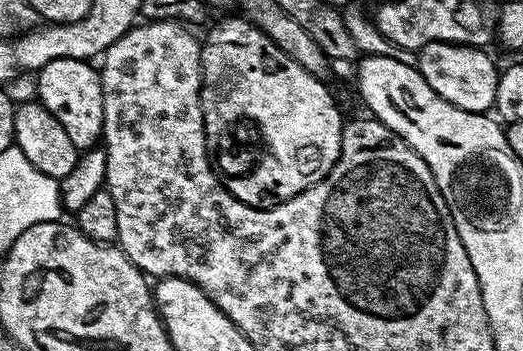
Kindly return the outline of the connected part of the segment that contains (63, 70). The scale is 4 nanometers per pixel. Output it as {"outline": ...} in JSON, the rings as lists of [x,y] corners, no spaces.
{"outline":[[[58,58],[46,62],[42,66],[36,80],[36,92],[38,103],[66,130],[70,137],[70,142],[78,150],[87,150],[95,148],[101,143],[104,135],[104,107],[102,106],[102,82],[100,73],[87,60],[75,60],[74,58]]]}

